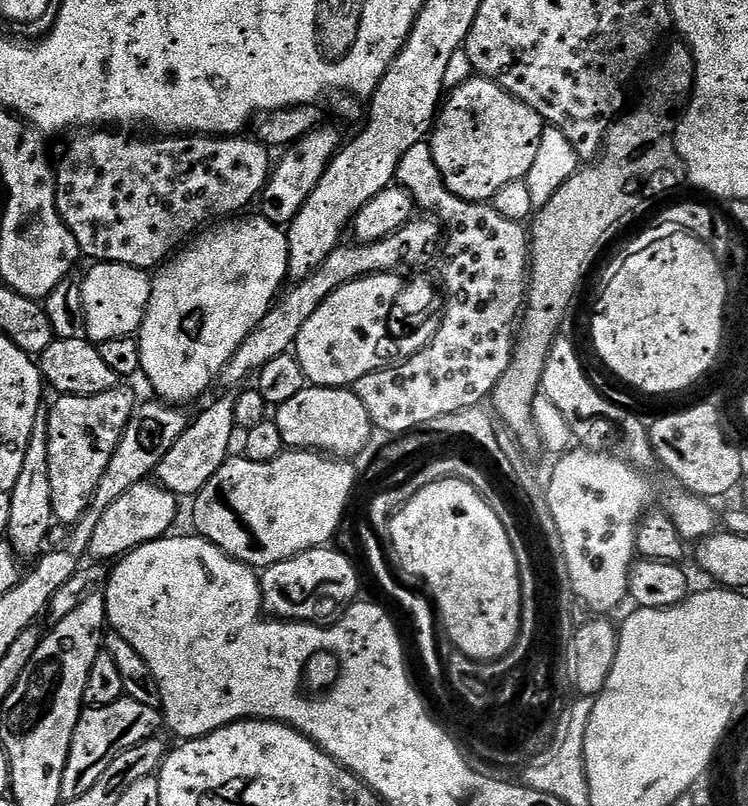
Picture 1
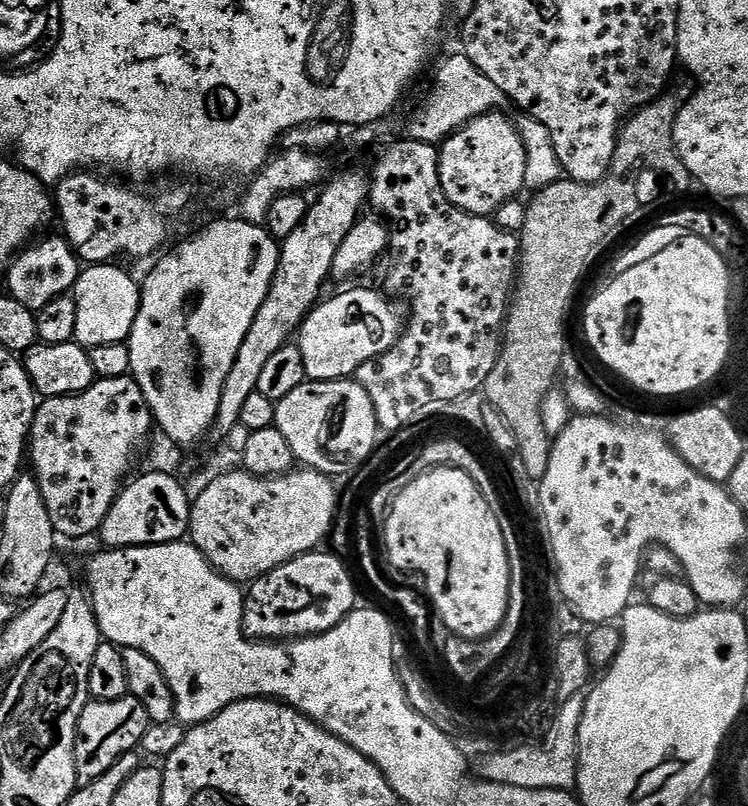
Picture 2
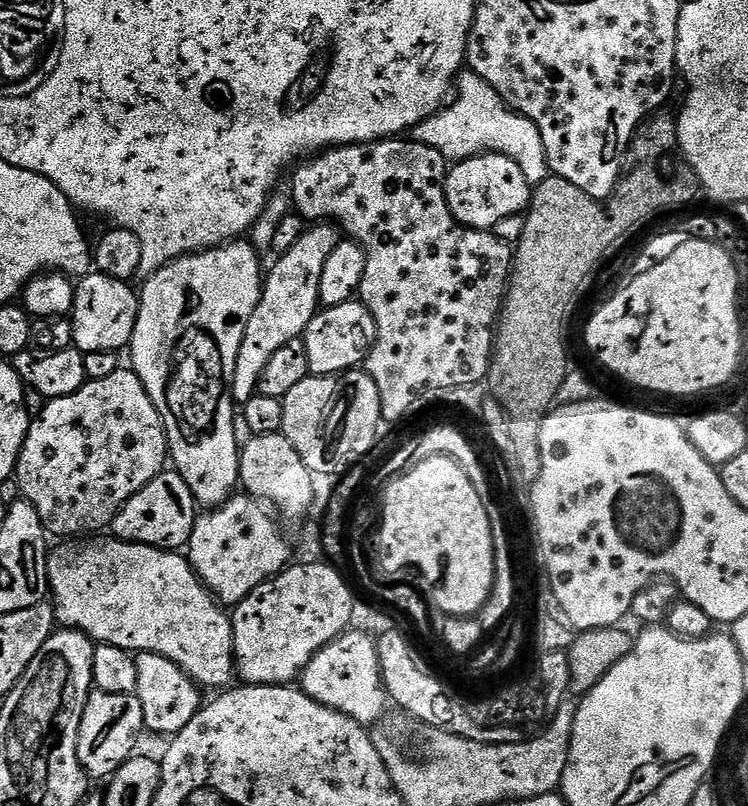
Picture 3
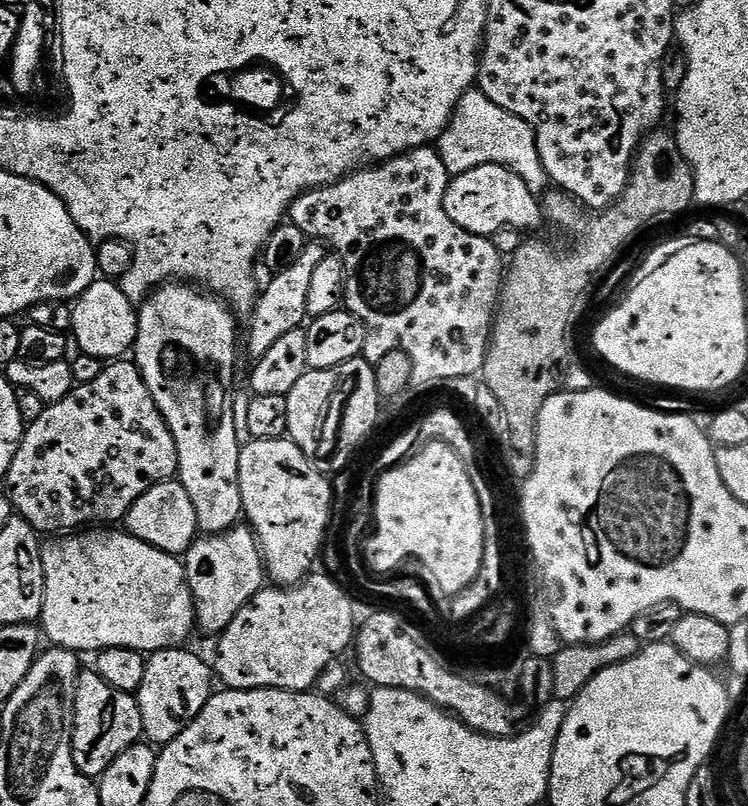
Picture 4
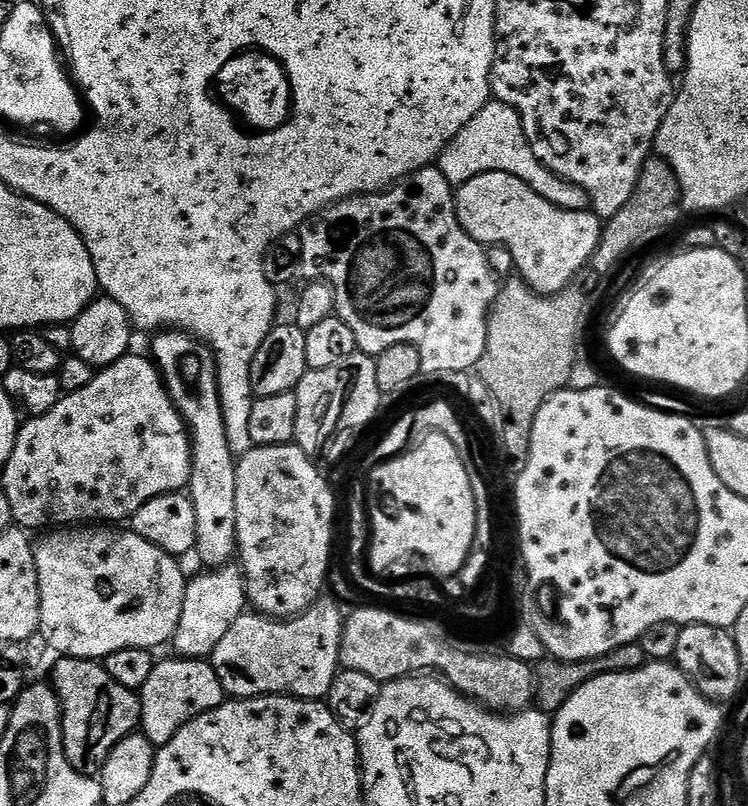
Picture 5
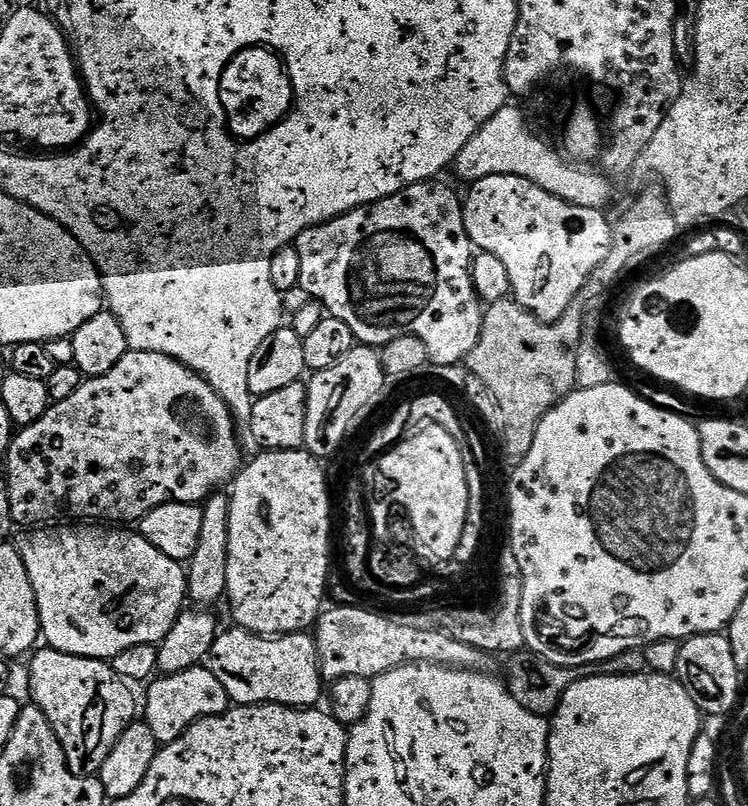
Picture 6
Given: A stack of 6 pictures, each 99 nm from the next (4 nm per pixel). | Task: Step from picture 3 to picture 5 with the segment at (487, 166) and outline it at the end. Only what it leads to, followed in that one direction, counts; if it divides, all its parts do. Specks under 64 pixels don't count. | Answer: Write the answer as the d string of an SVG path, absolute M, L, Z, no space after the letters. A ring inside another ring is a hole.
M501 172L478 174L478 178L470 178L470 182L459 185L455 189L455 194L456 217L462 230L466 230L470 238L474 238L482 245L510 250L516 263L515 271L519 279L531 286L540 296L561 292L564 287L573 283L584 269L591 265L592 255L600 247L602 221L595 212L562 210L546 202L546 198L530 190L530 186L526 186L522 178L514 178L514 174L502 174Z

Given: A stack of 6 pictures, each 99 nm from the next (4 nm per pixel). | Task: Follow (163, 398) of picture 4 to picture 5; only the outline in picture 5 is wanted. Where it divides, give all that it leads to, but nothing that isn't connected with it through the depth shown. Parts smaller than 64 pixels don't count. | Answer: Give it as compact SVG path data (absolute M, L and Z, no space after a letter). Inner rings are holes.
M164 330L153 340L156 341L152 344L152 352L150 351L151 359L163 376L168 396L184 419L192 441L192 476L188 480L186 492L194 506L194 556L204 563L205 569L223 568L237 555L234 510L237 457L233 456L226 442L226 426L216 381L216 358L207 344L201 344L187 332Z

